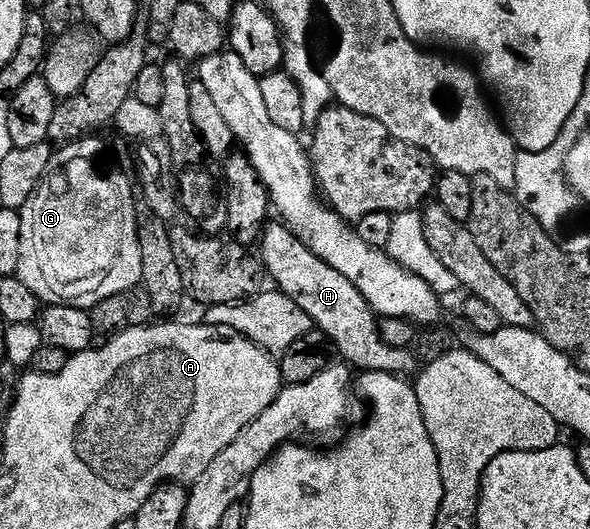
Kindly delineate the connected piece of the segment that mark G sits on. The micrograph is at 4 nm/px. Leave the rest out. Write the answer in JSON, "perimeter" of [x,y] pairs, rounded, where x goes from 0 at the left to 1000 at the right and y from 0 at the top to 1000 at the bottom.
{"perimeter":[[[151,255],[97,280],[88,291],[85,316],[68,342],[66,353],[58,361],[58,369],[51,369],[51,376],[41,386],[39,395],[32,397],[37,422],[37,474],[27,514],[34,531],[44,535],[44,543],[51,543],[51,550],[58,550],[58,558],[75,573],[127,573],[137,580],[154,580],[186,558],[200,558],[215,546],[232,544],[241,527],[241,474],[234,474],[234,429],[231,427],[234,380],[232,374],[224,374],[225,344],[224,350],[217,344],[217,335],[207,321],[188,319],[183,314],[183,289],[176,284],[175,270],[161,267],[161,263],[161,257]]]}

